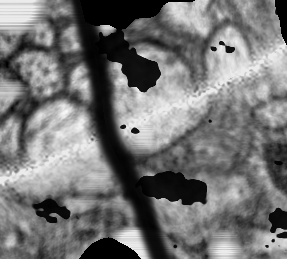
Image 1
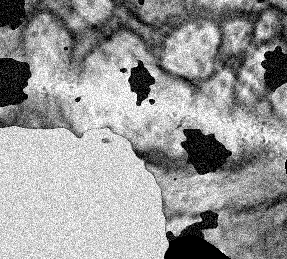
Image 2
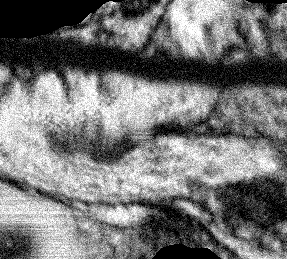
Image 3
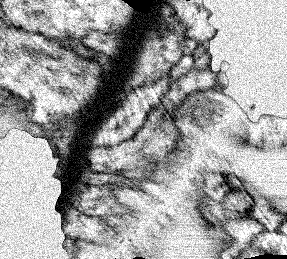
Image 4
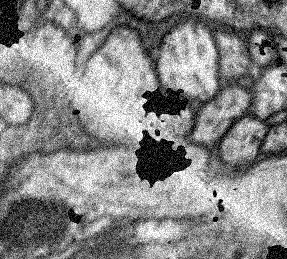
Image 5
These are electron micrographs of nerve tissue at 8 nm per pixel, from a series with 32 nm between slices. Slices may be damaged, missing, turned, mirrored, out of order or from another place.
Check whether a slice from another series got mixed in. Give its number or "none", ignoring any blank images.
4

